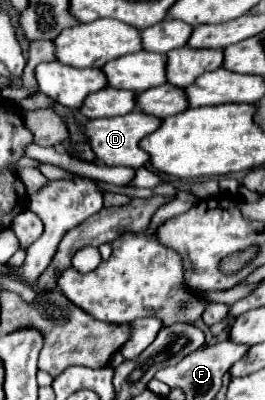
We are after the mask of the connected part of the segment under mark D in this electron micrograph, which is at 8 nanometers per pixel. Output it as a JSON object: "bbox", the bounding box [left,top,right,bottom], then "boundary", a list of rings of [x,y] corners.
{"bbox":[86,111,162,169],"boundary":[[[132,111],[128,115],[122,117],[110,117],[110,119],[92,119],[86,125],[86,139],[90,141],[94,153],[98,155],[98,161],[106,163],[106,165],[126,165],[132,169],[144,167],[150,159],[150,155],[146,151],[140,149],[140,141],[154,133],[160,127],[162,119],[154,117],[154,115],[146,115],[142,111]]]}

